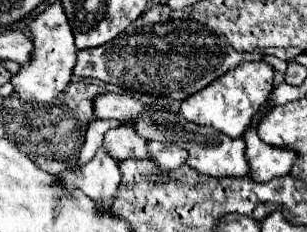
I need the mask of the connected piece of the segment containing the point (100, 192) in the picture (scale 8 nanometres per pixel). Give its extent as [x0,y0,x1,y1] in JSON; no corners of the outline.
[58,149,120,213]

